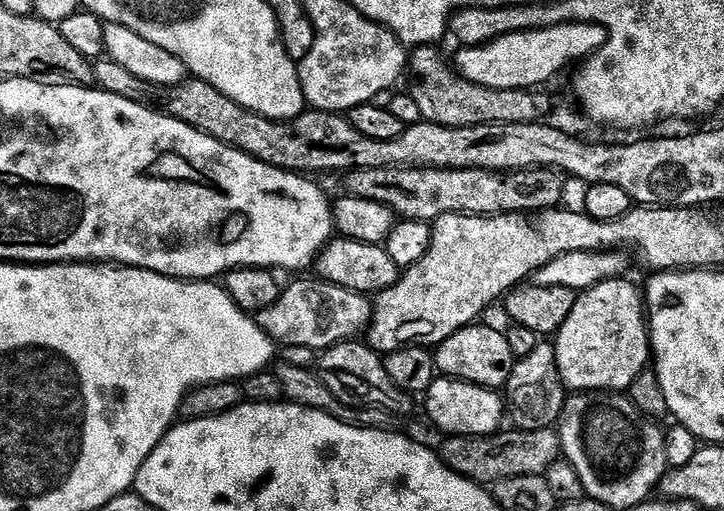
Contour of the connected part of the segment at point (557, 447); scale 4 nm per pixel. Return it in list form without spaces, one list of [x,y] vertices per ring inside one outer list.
[[[538,426],[533,429],[530,432],[522,432],[502,444],[486,438],[475,438],[477,435],[472,432],[454,434],[440,446],[440,450],[449,465],[464,476],[472,477],[477,483],[486,484],[492,478],[518,478],[530,473],[543,473],[559,459],[563,444],[557,429],[550,426]]]

